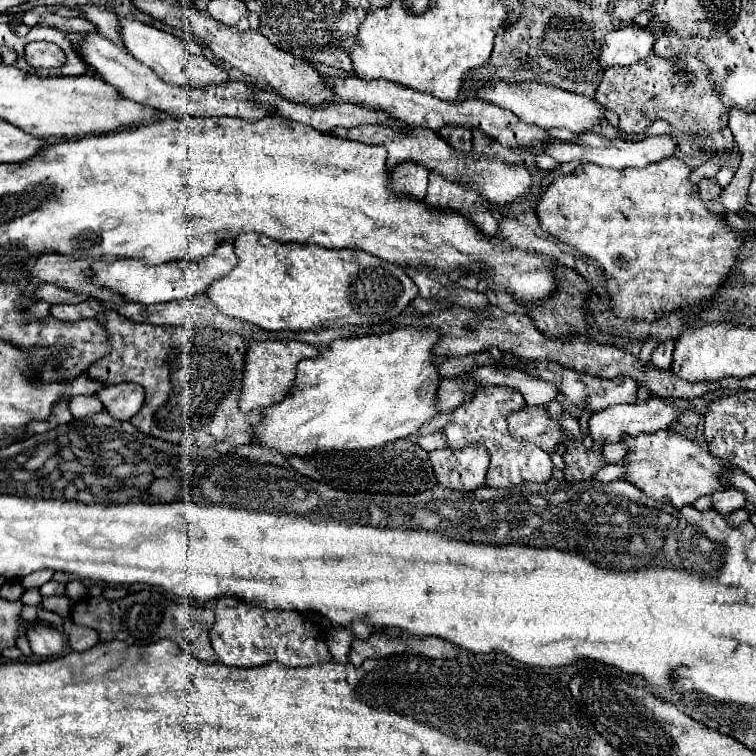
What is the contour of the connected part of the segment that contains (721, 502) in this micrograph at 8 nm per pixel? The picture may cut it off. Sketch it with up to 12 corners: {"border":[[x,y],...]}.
{"border":[[724,489],[712,494],[712,505],[726,515],[744,509],[744,493]]}

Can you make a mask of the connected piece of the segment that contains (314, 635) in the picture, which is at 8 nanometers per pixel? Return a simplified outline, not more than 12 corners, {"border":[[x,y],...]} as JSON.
{"border":[[216,601],[210,643],[230,667],[332,661],[302,613]]}

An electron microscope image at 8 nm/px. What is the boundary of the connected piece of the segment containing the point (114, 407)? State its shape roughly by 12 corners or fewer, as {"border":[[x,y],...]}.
{"border":[[136,383],[108,385],[98,399],[116,417],[130,421],[144,405]]}

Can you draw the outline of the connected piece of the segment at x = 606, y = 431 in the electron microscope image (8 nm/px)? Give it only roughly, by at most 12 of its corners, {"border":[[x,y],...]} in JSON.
{"border":[[664,399],[612,405],[588,421],[594,443],[668,429],[680,411]]}

